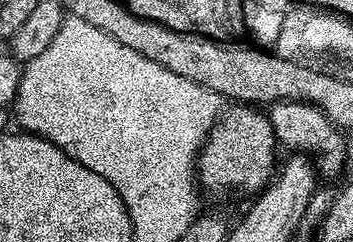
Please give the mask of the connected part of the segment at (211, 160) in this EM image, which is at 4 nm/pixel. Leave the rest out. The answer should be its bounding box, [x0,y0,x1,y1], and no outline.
[197,105,279,193]

